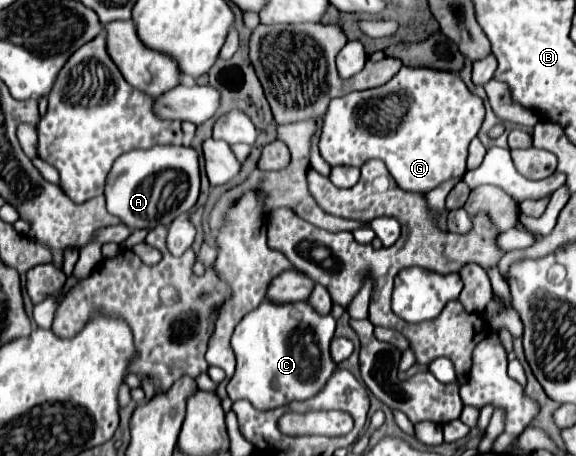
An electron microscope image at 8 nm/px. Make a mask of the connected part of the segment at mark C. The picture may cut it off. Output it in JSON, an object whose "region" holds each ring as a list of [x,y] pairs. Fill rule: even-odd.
{"region":[[[265,300],[249,312],[235,328],[231,348],[237,358],[237,370],[227,384],[229,398],[249,400],[257,410],[273,410],[291,400],[315,396],[335,370],[329,356],[329,342],[335,334],[335,318],[319,314],[307,300],[277,304]]]}

